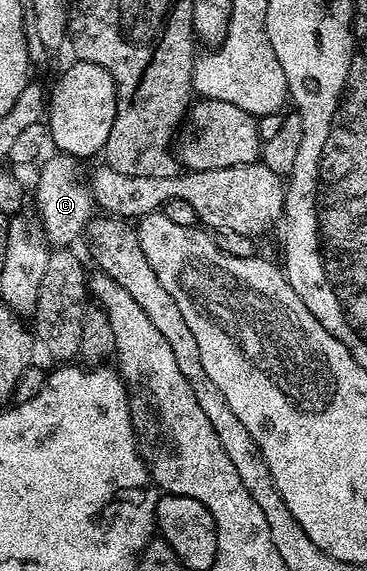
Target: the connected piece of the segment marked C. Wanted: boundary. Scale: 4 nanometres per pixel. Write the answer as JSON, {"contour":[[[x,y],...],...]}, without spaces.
{"contour":[[[51,154],[42,161],[38,172],[38,185],[32,188],[32,200],[38,203],[36,215],[41,223],[42,231],[46,233],[46,239],[55,249],[70,248],[77,236],[85,233],[88,223],[95,215],[96,205],[93,196],[90,195],[89,187],[84,183],[84,176],[78,173],[79,161],[73,156]]]}

